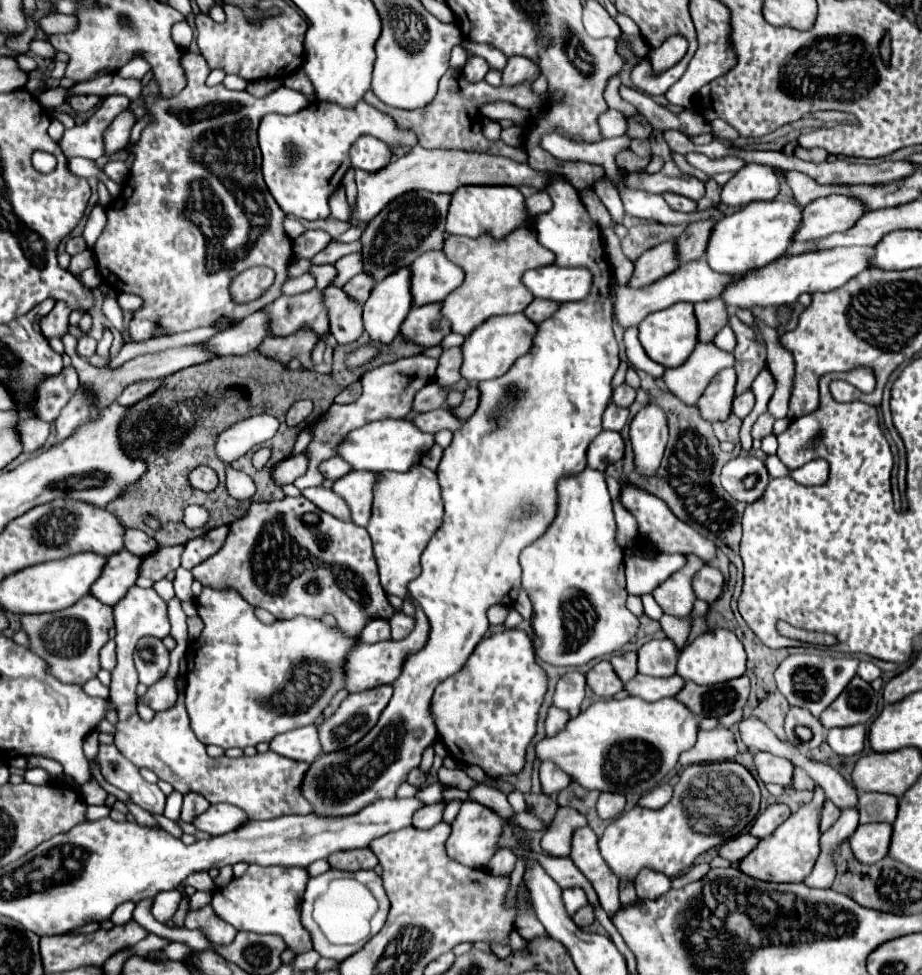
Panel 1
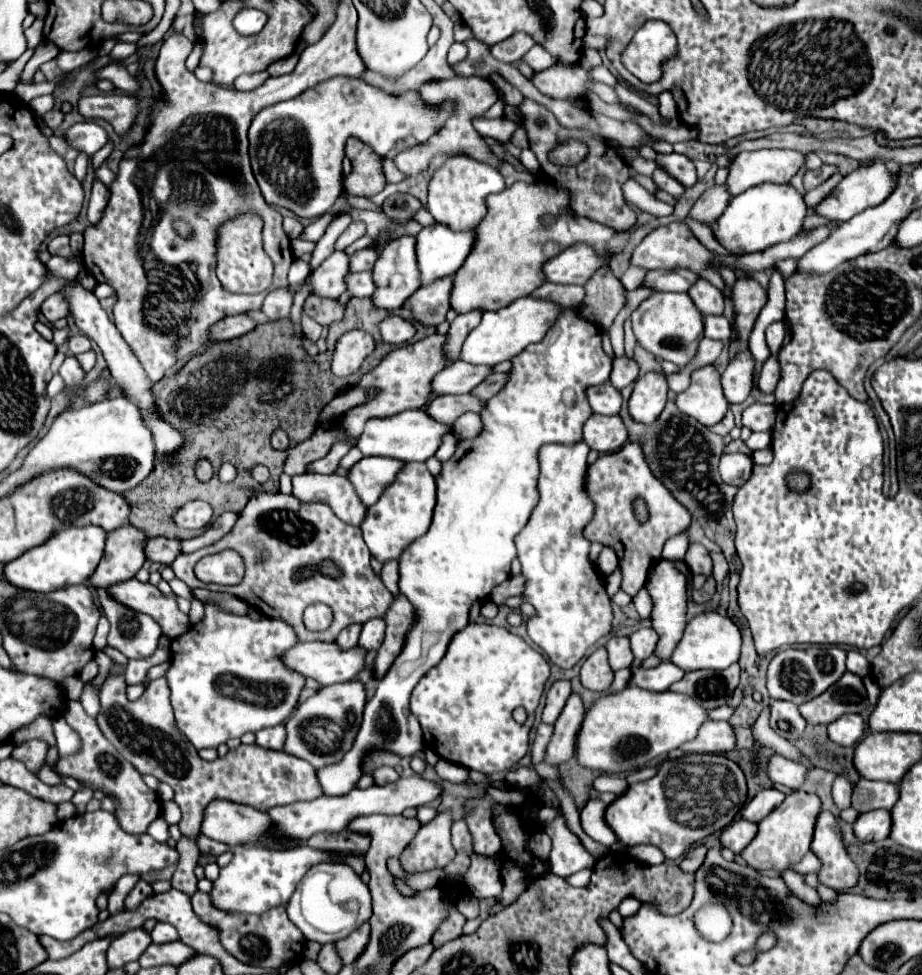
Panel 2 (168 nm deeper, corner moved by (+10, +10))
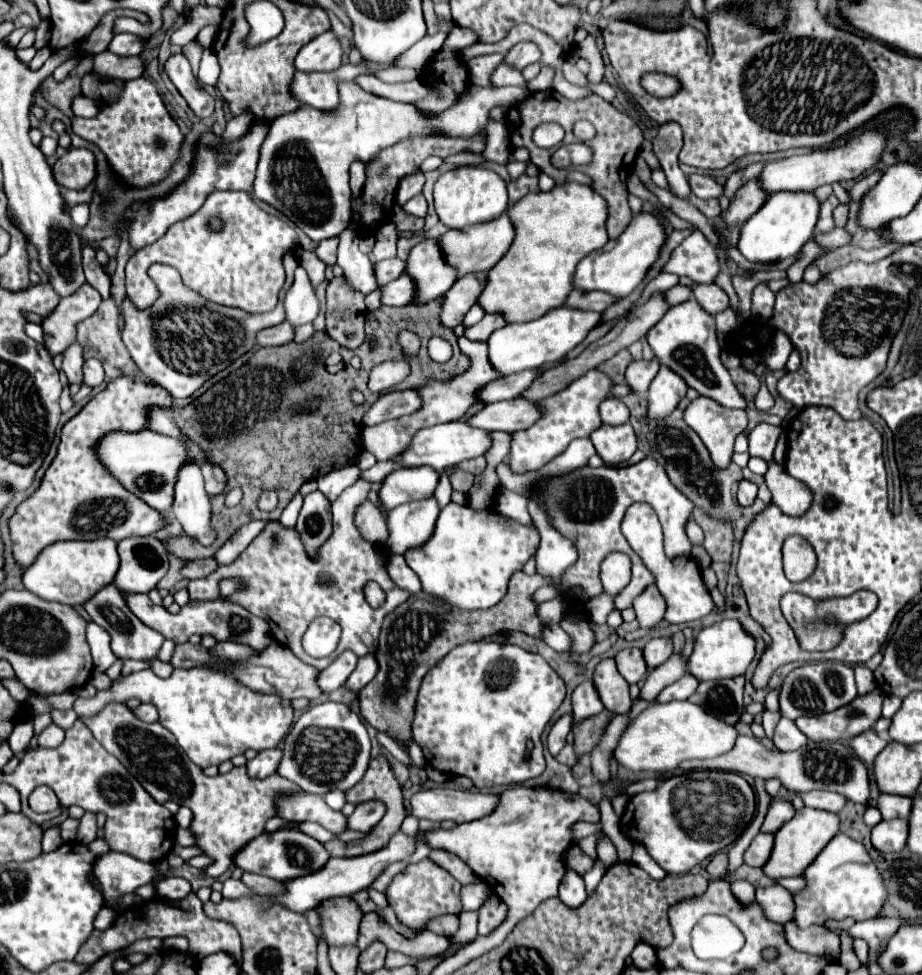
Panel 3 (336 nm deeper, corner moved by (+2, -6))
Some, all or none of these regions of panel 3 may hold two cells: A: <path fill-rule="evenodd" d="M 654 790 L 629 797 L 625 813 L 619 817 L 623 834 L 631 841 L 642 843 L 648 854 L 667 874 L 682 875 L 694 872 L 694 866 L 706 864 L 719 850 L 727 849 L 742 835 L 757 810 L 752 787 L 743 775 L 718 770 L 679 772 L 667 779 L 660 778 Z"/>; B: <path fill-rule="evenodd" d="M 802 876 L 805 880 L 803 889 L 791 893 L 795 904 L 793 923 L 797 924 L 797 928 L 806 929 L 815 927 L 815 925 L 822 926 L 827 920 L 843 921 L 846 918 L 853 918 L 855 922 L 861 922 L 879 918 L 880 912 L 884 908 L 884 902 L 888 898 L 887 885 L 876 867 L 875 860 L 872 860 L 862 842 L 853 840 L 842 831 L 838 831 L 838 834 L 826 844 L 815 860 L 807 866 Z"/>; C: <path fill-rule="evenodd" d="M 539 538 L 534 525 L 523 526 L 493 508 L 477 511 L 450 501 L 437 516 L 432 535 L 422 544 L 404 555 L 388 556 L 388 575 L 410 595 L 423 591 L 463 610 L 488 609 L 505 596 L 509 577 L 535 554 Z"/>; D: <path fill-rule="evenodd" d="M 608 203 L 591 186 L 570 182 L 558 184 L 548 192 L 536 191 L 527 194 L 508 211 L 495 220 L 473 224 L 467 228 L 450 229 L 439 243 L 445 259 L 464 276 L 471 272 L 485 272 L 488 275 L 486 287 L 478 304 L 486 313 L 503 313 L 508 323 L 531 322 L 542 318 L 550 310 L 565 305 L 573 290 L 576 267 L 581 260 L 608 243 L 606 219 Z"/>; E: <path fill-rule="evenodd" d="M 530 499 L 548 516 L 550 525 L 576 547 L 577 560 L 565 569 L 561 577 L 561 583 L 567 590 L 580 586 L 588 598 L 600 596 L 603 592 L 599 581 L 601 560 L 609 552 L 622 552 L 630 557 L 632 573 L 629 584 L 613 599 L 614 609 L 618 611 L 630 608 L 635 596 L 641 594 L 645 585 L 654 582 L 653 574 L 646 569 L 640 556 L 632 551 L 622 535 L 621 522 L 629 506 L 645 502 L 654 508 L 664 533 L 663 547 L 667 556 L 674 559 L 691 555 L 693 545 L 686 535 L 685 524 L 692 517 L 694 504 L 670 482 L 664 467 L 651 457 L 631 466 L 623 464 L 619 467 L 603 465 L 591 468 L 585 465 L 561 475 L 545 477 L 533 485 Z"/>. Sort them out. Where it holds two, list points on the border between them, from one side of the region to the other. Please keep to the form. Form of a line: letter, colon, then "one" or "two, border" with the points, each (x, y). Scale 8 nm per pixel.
A: one
B: one
C: two, border (403, 555), (407, 565), (419, 577), (423, 590)
D: two, border (507, 212), (507, 216), (514, 229), (513, 239), (504, 255), (487, 273)
E: one

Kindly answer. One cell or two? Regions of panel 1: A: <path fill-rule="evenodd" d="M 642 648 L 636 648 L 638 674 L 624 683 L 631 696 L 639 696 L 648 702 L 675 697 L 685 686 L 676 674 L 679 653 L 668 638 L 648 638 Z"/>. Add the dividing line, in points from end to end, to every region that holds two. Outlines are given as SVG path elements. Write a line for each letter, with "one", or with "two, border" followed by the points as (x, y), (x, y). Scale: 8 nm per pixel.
A: two, border (638, 673), (659, 677), (675, 674)

